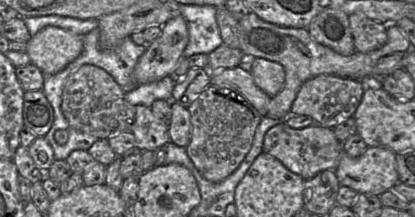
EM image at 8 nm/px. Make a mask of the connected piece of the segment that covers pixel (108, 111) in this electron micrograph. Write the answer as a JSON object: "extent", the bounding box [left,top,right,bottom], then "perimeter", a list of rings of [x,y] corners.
{"extent":[61,65,135,139],"perimeter":[[[82,65],[70,75],[62,92],[61,110],[71,127],[97,139],[131,132],[135,120],[135,106],[128,103],[121,86],[95,65]]]}

